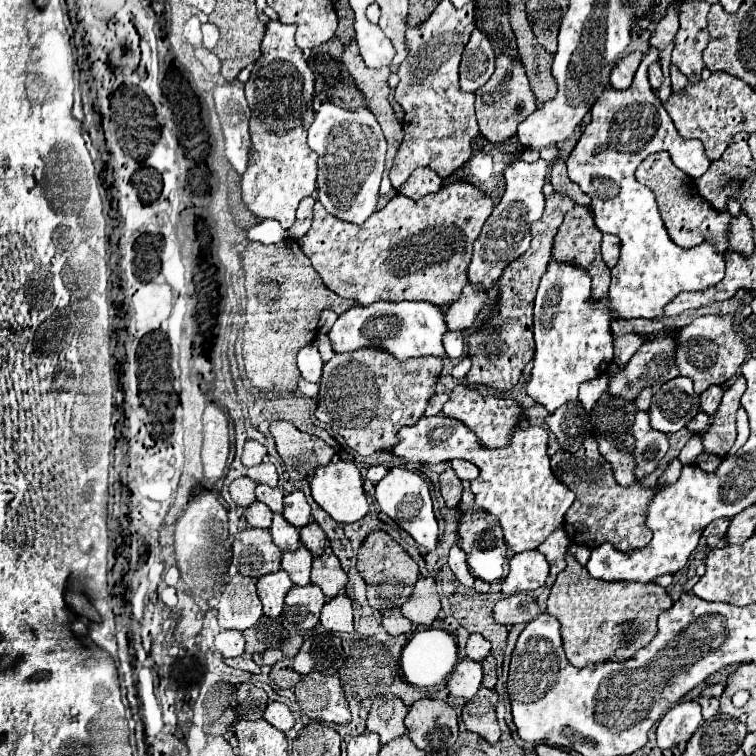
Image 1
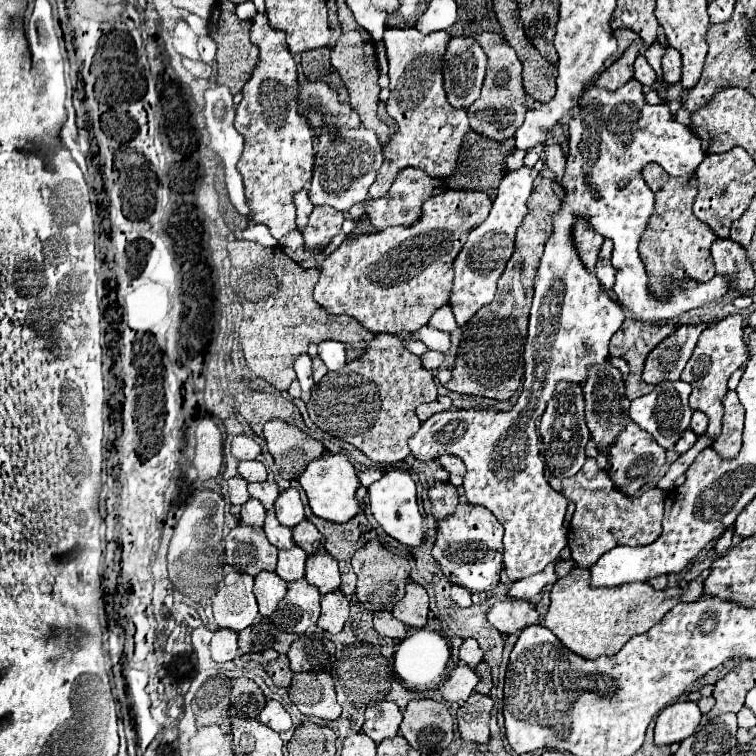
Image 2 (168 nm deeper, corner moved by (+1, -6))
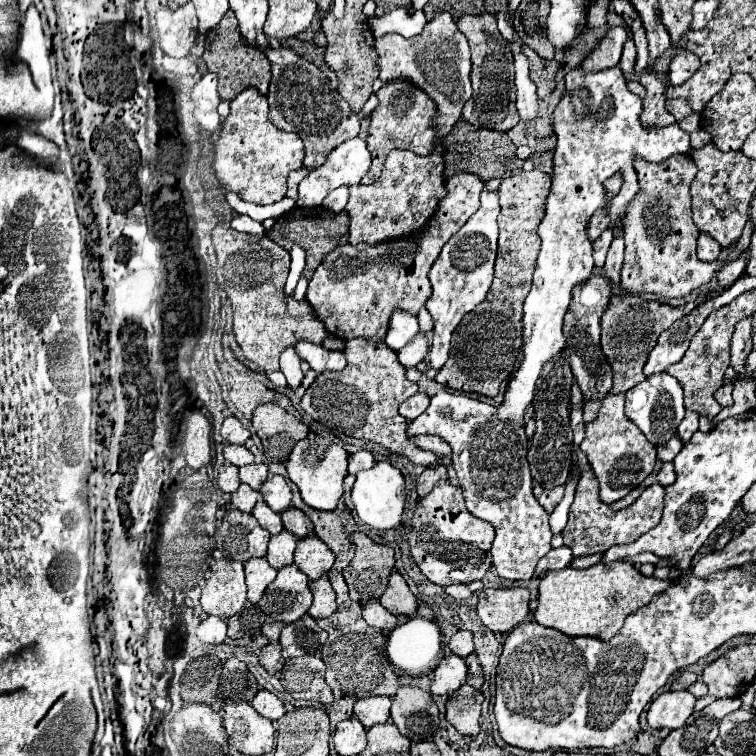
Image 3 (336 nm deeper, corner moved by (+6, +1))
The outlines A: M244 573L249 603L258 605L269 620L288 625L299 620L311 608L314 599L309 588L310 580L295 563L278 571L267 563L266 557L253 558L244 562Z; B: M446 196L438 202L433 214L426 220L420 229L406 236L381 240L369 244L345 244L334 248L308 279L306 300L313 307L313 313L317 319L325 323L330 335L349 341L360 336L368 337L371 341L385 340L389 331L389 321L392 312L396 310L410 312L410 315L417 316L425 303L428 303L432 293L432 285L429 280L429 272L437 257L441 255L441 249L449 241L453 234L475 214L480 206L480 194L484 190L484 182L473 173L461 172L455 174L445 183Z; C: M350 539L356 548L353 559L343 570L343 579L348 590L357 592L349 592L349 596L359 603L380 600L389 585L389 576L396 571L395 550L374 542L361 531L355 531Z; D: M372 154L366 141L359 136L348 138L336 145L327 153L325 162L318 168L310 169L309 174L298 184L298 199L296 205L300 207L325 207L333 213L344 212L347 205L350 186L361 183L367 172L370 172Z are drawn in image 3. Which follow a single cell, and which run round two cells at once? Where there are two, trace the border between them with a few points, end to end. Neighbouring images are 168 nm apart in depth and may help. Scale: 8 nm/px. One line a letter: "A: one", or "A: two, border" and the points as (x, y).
A: two, border (278, 571), (264, 589), (258, 604)
B: one
C: one
D: two, border (349, 187), (340, 185), (335, 188), (321, 202), (322, 206)

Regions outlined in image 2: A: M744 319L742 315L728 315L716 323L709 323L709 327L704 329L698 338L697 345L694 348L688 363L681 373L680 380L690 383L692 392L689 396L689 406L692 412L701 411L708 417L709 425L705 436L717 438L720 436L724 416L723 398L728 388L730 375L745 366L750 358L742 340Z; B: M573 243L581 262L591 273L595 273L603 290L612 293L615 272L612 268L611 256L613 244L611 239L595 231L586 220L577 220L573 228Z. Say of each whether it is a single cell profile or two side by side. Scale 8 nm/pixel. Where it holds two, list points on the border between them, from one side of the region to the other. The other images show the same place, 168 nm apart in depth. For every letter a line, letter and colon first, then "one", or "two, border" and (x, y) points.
A: one
B: two, border (605, 238), (601, 242), (601, 247), (595, 260), (595, 272)

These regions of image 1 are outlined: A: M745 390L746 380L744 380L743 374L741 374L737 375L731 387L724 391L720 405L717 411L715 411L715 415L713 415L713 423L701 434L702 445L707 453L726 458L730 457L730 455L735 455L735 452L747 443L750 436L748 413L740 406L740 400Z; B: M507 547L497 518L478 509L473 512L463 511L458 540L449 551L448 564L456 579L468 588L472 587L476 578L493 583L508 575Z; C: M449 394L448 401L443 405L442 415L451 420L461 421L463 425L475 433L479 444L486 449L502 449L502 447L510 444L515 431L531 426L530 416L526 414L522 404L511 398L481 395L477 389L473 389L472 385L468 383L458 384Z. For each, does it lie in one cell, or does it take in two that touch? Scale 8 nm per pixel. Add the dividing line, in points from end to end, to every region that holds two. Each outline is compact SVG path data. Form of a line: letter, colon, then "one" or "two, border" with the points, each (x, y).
A: two, border (739, 405), (735, 414), (735, 440), (726, 456)
B: two, border (457, 541), (466, 554), (469, 570), (476, 577)
C: one

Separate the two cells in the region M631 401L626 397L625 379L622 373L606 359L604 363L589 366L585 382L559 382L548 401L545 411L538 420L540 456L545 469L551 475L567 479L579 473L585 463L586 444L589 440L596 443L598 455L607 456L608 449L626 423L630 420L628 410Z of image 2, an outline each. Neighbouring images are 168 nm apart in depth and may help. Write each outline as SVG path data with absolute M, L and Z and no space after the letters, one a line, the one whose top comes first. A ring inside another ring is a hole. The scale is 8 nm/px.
M606 359L604 363L589 366L585 382L581 383L585 402L585 420L590 430L591 440L596 443L598 455L607 456L608 449L626 423L630 420L628 410L631 401L626 397L625 379L622 373Z
M559 382L548 401L545 411L538 420L536 428L539 432L540 456L545 469L551 475L567 479L579 473L585 463L586 444L591 440L590 430L585 420L585 402L582 385L571 382Z

